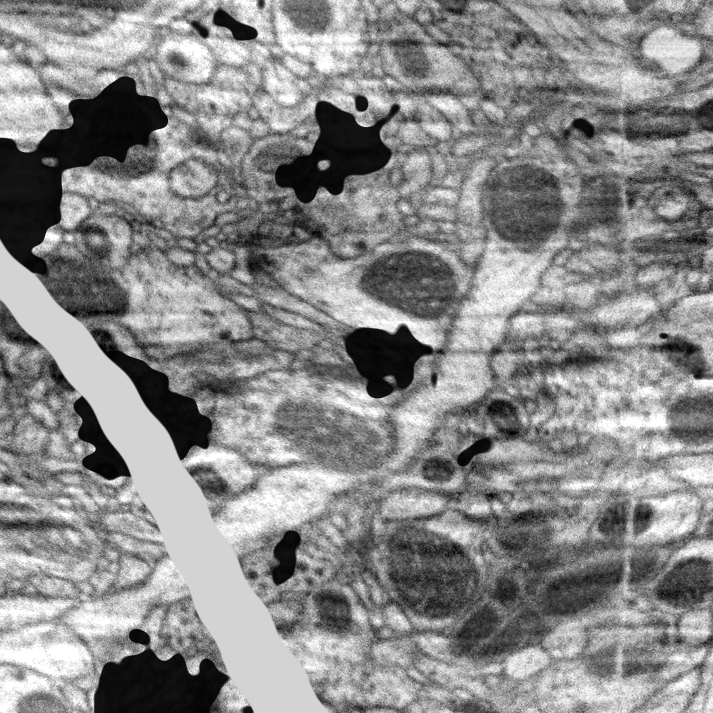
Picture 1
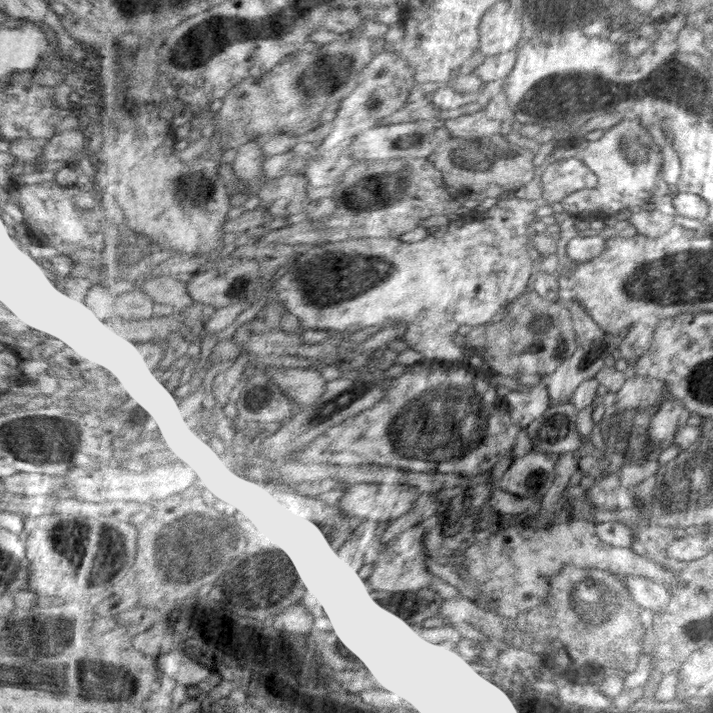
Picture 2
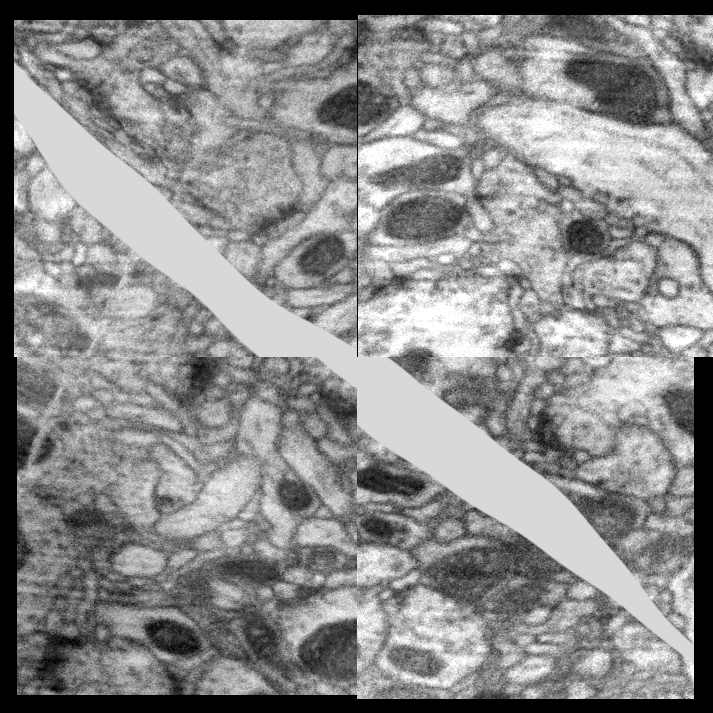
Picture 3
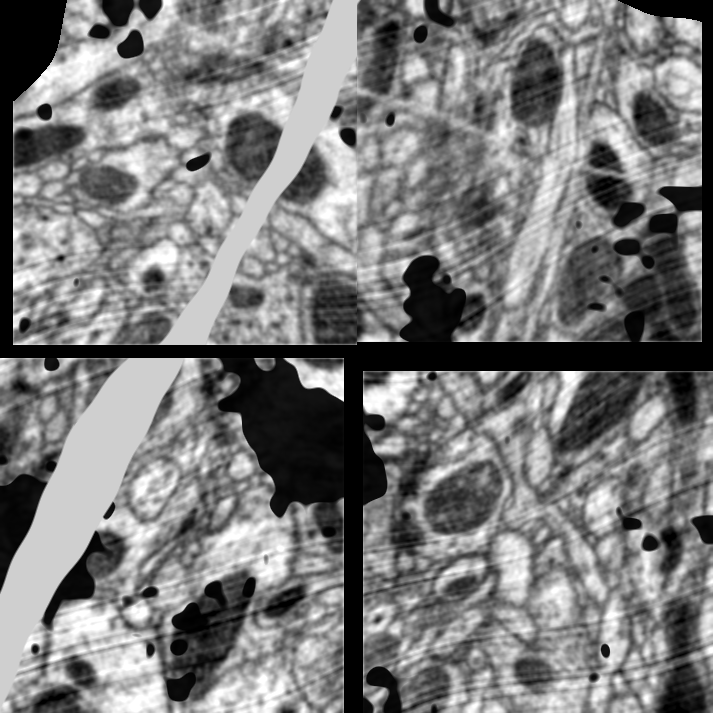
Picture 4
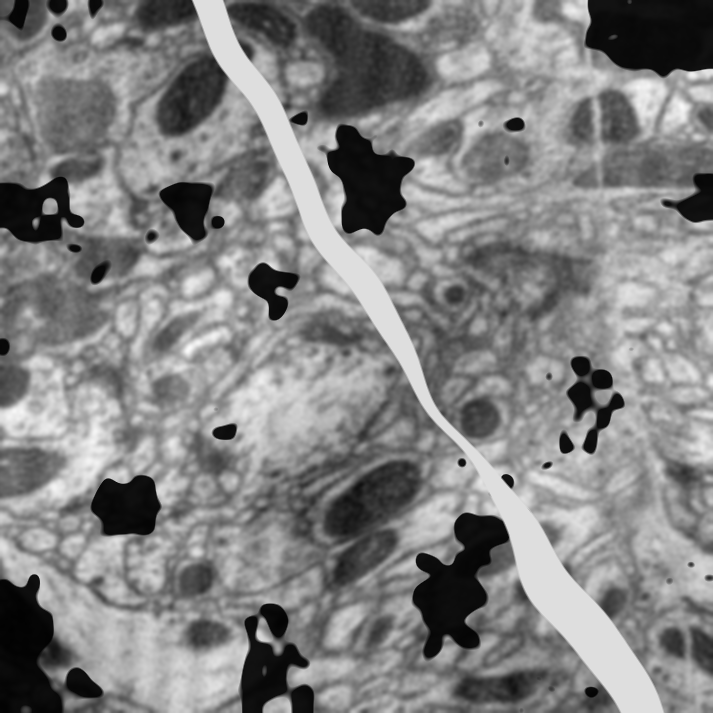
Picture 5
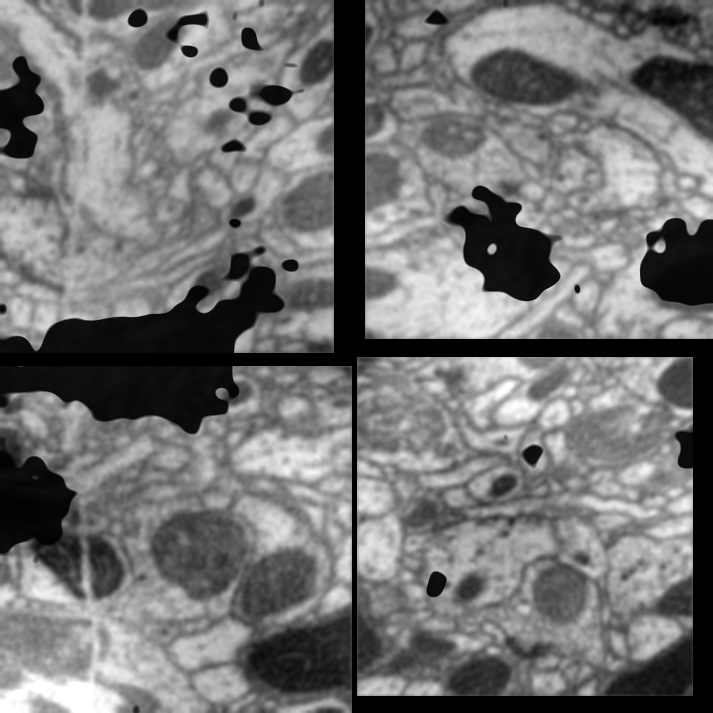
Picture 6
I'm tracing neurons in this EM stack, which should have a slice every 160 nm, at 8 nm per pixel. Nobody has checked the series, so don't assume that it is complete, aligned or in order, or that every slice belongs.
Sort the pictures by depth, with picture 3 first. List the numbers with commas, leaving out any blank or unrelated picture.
3, 5, 6, 2, 4, 1

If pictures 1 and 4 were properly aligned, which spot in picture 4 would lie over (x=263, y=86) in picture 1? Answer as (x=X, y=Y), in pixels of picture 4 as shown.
(x=27, y=368)

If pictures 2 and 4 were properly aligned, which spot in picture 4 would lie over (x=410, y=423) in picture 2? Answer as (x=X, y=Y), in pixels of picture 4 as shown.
(x=477, y=471)

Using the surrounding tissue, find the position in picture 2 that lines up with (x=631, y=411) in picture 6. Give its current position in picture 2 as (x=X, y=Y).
(x=650, y=407)

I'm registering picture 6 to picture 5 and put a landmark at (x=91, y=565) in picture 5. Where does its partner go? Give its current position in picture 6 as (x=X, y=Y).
(x=645, y=173)

